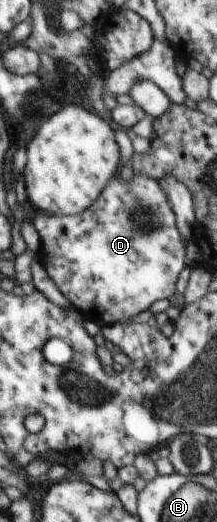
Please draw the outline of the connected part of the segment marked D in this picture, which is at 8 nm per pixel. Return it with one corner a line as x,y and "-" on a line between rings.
134,175
133,178
130,178
130,182
126,182
121,177
116,177
116,180
107,184
103,194
92,203
92,206
87,208
86,211
80,212
80,214
56,216
39,212
31,219
36,232
40,236
41,247
38,252
38,259
50,276
50,280
86,318
102,327
111,327
116,323
132,323
132,320
136,320
136,316
144,316
144,312
152,312
152,308
156,308
156,304
160,304
160,300
164,300
164,298
168,300
170,296
172,296
172,300
176,300
176,296
180,296
180,276
184,276
184,268
189,266
189,262
186,260
188,240
184,240
184,236
180,236
180,216
176,216
176,208
172,208
172,198
168,198
160,181
152,180
148,176

